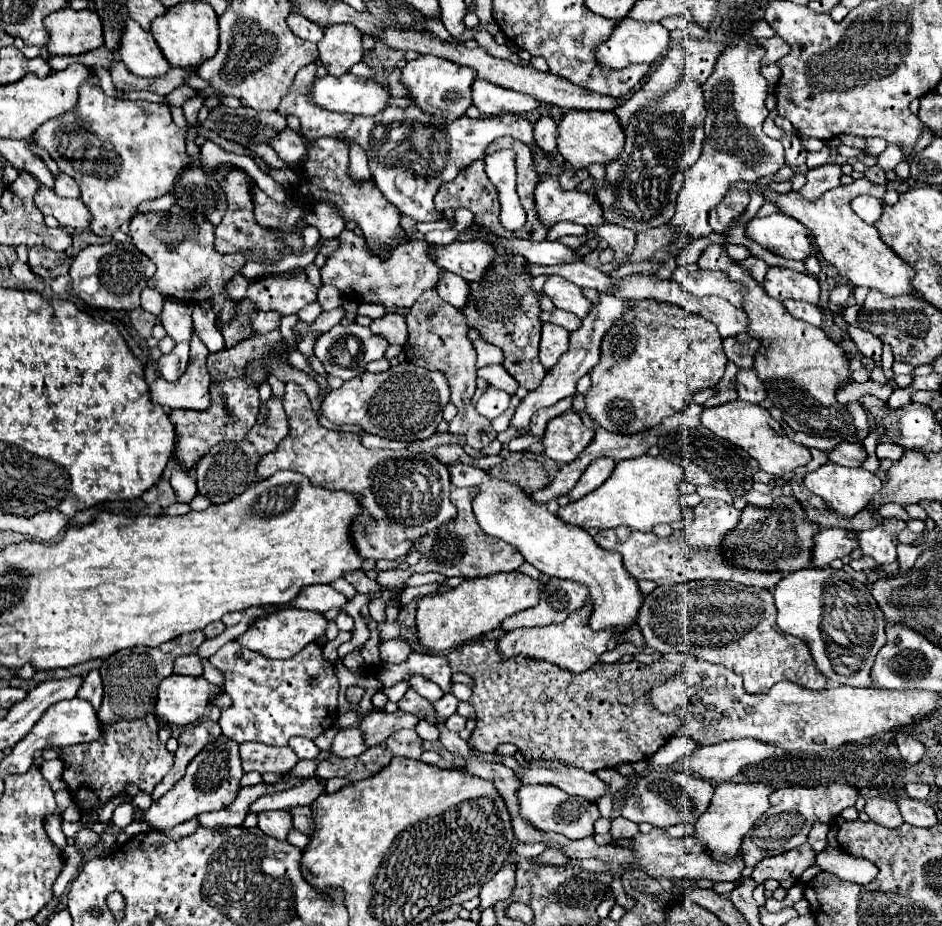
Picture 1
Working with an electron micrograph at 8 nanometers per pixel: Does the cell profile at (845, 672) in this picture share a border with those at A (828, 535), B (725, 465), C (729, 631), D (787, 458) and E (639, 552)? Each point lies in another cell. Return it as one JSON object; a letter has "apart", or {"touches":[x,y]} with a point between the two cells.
{"A":{"touches":[819,568]},"B":"apart","C":{"touches":[796,637]},"D":"apart","E":{"touches":[777,583]}}

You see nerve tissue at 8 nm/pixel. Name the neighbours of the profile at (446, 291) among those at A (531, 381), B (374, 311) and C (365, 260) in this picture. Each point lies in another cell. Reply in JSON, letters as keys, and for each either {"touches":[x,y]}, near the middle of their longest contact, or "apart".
{"A":{"touches":[467,296]},"B":"apart","C":{"touches":[438,279]}}

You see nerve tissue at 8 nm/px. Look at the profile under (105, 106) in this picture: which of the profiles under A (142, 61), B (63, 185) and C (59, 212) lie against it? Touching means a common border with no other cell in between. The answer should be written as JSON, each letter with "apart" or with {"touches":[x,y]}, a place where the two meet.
{"A":"apart","B":{"touches":[74,181]},"C":{"touches":[88,211]}}

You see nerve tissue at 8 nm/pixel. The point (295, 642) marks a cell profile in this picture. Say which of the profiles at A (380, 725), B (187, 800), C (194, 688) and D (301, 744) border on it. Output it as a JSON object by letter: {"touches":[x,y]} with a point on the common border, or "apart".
{"A":"apart","B":"apart","C":"apart","D":"apart"}

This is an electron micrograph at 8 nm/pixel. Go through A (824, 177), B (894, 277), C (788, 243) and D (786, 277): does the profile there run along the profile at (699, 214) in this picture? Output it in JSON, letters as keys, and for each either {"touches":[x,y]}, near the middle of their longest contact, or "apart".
{"A":"apart","B":{"touches":[743,181]},"C":"apart","D":"apart"}

